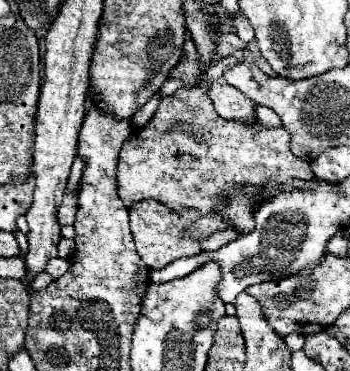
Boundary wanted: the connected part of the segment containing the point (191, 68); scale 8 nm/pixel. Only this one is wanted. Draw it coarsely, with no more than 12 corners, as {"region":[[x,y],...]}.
{"region":[[184,34],[184,56],[170,72],[170,78],[180,78],[194,84],[200,76],[198,52]]}

